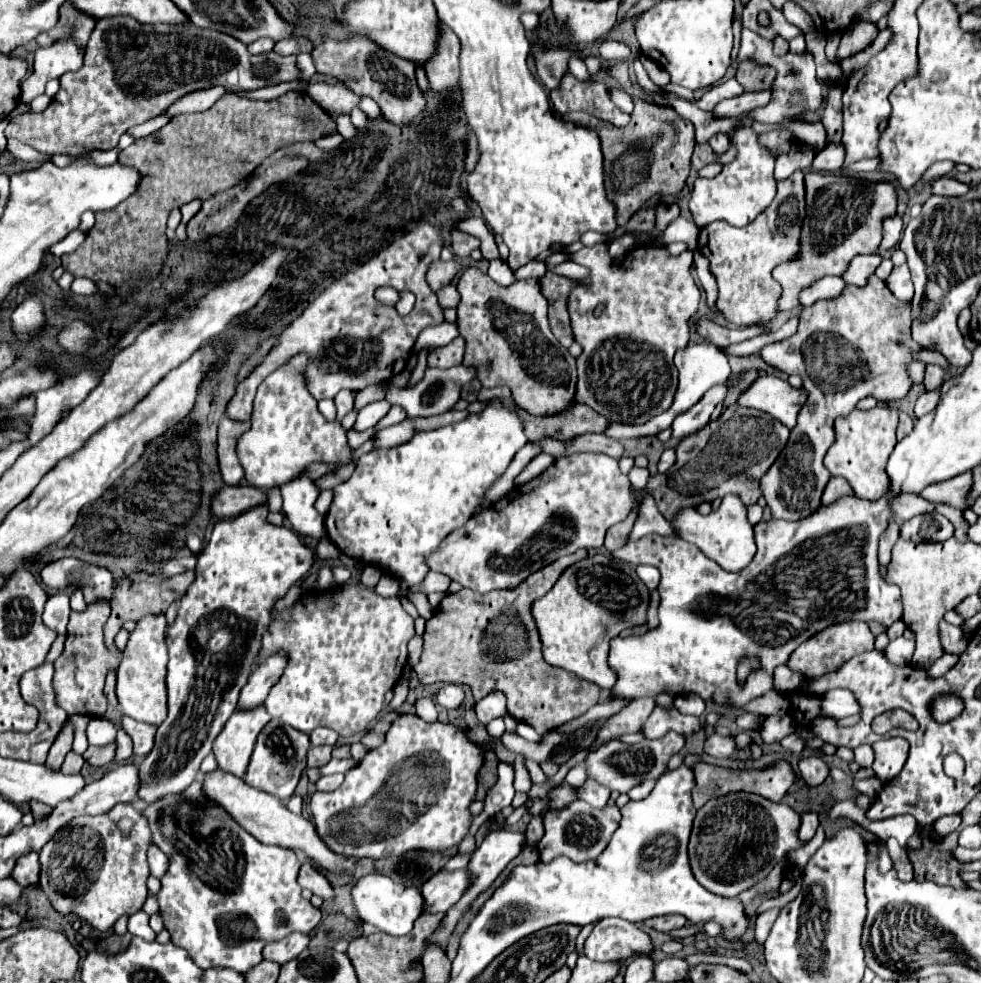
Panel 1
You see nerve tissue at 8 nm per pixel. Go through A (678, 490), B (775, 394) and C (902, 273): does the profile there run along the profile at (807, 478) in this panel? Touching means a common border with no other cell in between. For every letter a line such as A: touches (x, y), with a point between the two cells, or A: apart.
A: touches (772, 463)
B: touches (800, 407)
C: touches (894, 294)

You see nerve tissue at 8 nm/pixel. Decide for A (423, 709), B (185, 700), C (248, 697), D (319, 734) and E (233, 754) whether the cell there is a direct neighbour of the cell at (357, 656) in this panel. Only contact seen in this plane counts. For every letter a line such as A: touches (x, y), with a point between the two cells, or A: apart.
A: apart
B: touches (262, 635)
C: touches (279, 676)
D: touches (327, 727)
E: touches (266, 711)

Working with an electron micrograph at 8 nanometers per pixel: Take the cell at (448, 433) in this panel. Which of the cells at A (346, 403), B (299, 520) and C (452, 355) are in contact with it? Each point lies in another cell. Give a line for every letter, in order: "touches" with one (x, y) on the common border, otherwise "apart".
A: apart
B: touches (323, 526)
C: apart

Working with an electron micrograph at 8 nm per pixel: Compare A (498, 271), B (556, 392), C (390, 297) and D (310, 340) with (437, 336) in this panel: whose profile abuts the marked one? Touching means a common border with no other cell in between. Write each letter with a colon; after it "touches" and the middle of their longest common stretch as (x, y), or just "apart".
A: apart
B: touches (457, 329)
C: apart
D: touches (425, 328)

